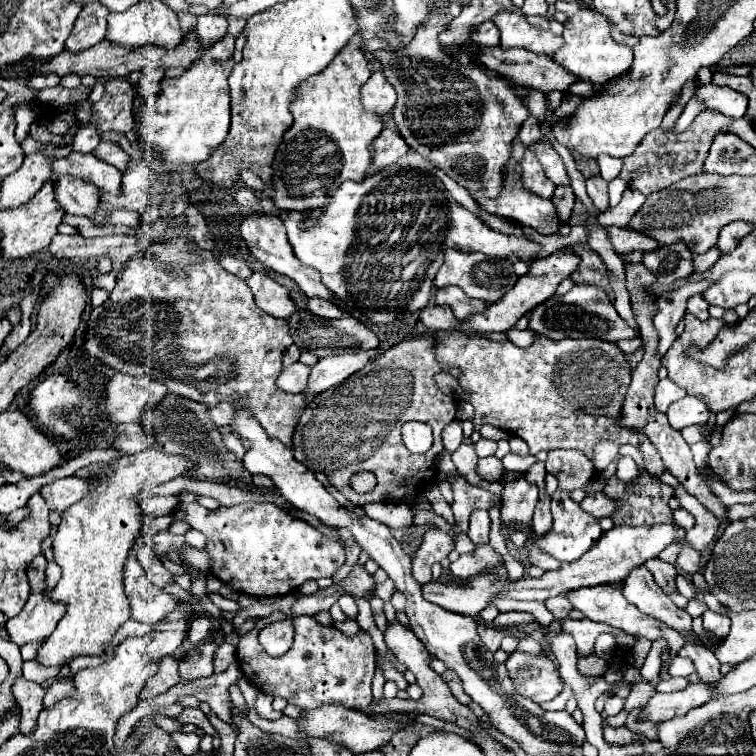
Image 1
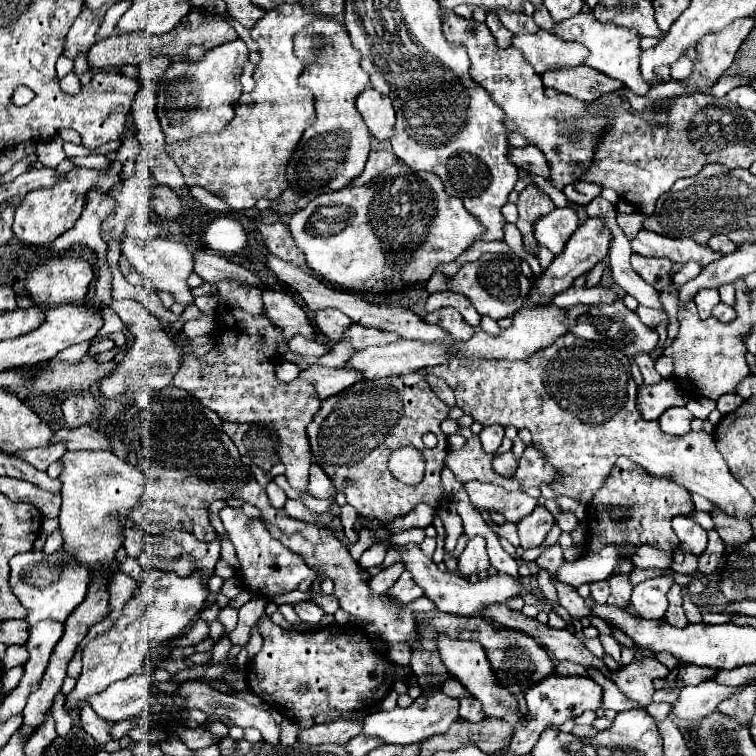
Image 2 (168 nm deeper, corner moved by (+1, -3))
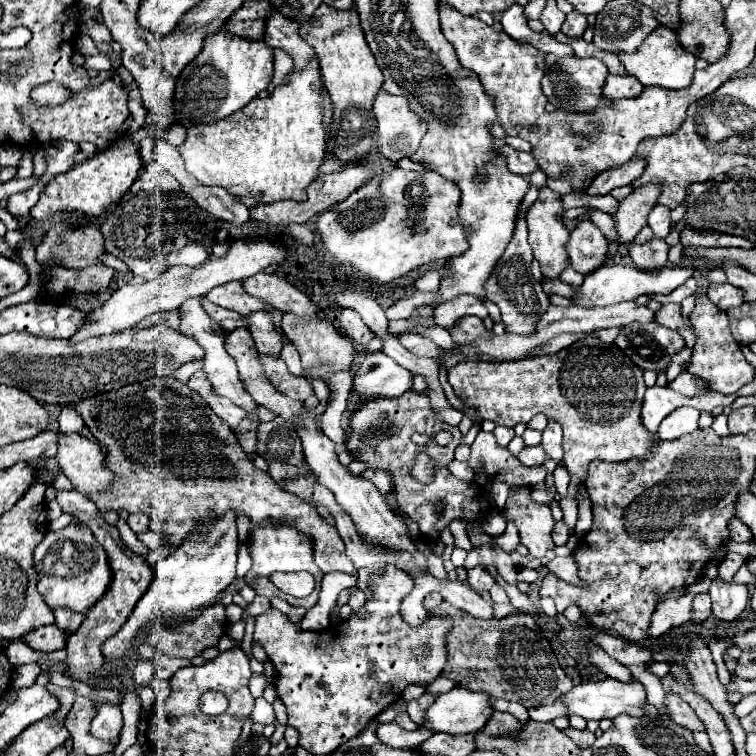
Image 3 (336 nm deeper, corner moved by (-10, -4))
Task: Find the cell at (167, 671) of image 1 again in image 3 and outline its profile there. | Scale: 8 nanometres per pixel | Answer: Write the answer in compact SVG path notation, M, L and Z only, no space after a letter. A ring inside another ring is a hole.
M102 704L92 720L90 732L106 742L118 742L118 732L122 728L122 710L118 704Z

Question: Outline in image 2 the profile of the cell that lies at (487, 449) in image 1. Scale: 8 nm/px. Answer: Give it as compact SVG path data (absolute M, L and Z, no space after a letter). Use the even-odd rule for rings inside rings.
M501 425L483 427L479 437L481 437L481 445L487 453L497 453L497 447L501 445L501 439L503 439L503 427Z

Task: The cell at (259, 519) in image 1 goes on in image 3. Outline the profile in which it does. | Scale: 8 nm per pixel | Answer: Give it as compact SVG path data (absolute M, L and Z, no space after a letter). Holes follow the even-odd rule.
M270 524L270 526L256 526L252 528L250 532L250 540L248 540L248 552L252 556L252 570L256 572L258 580L256 580L256 586L254 590L268 590L268 586L274 588L274 584L270 584L268 576L272 572L296 572L296 570L308 570L314 574L316 578L316 588L310 596L306 598L294 598L290 600L292 606L304 606L306 610L312 608L316 602L318 602L318 592L320 592L320 580L322 580L322 572L320 568L314 566L314 560L312 560L312 542L308 536L304 534L296 534L294 528L288 528L288 526L282 526L282 524ZM286 532L292 532L292 534L286 534Z

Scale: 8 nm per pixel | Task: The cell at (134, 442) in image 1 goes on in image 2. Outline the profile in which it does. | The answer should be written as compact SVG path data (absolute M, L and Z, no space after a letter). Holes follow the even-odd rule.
M77 427L77 429L59 429L53 433L49 443L63 443L67 449L93 449L93 451L111 451L105 433L95 431L91 427Z

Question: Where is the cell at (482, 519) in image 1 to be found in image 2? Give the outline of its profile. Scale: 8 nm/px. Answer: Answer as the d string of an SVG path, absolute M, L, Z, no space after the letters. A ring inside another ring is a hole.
M479 535L477 537L471 537L469 543L467 543L467 547L465 547L465 551L459 555L457 563L459 563L457 571L465 579L469 579L471 575L477 575L481 571L487 571L491 567L491 563L489 563L489 557L487 557L485 539L479 537Z

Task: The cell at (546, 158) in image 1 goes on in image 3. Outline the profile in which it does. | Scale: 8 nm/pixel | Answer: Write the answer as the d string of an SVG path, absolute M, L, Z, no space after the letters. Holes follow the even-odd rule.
M498 146L498 150L502 154L506 154L506 158L508 158L508 170L510 172L522 174L522 176L530 176L534 170L538 170L538 162L536 162L536 156L532 156L532 152L514 150L510 146Z

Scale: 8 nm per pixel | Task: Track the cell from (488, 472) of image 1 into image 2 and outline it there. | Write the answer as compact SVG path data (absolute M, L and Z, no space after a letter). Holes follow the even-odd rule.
M511 451L503 453L503 455L495 455L493 459L493 467L497 473L501 475L513 475L517 471L517 459L513 457Z

